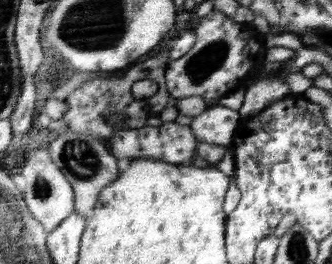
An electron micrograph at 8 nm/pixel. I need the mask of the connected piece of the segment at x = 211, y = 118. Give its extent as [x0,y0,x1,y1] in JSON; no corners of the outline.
[191,104,237,147]

